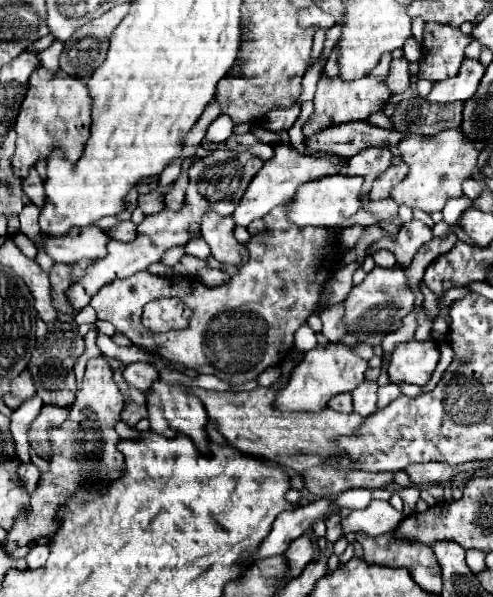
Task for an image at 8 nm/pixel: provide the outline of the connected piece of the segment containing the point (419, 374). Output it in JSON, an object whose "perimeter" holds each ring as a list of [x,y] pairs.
{"perimeter":[[[434,339],[426,341],[408,341],[400,343],[392,351],[392,363],[388,375],[392,383],[414,383],[426,385],[440,361],[440,351]]]}

